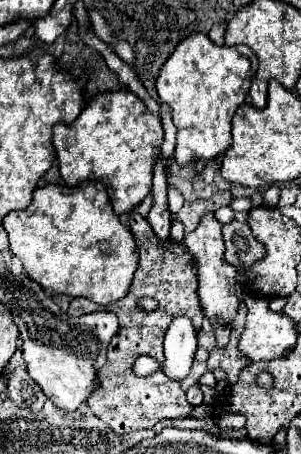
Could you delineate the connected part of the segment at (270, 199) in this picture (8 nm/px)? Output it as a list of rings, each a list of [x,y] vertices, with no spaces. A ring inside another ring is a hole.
[[[269,186],[265,192],[263,192],[263,206],[269,206],[269,208],[275,208],[279,202],[279,186]]]

